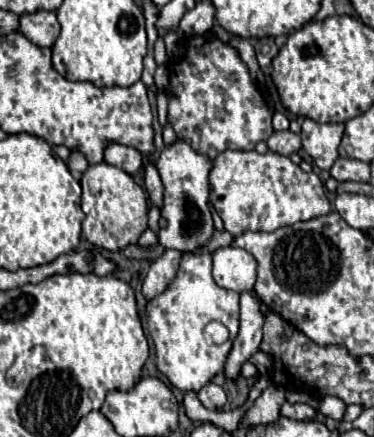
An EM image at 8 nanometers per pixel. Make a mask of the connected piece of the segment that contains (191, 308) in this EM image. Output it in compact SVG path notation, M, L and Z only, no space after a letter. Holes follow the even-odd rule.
M184 253L180 259L180 269L174 277L174 281L168 285L168 289L164 293L160 293L158 297L154 297L152 301L148 301L146 305L146 313L148 313L148 333L154 341L156 347L156 369L168 377L168 381L178 387L180 391L200 391L200 387L204 387L208 381L212 381L212 377L216 373L224 371L224 363L226 363L226 355L232 347L232 341L238 335L238 293L236 291L228 291L216 285L216 281L212 279L212 257L206 255L192 255L192 253ZM210 321L220 321L228 327L230 331L230 339L222 345L214 345L214 343L206 343L202 331Z

